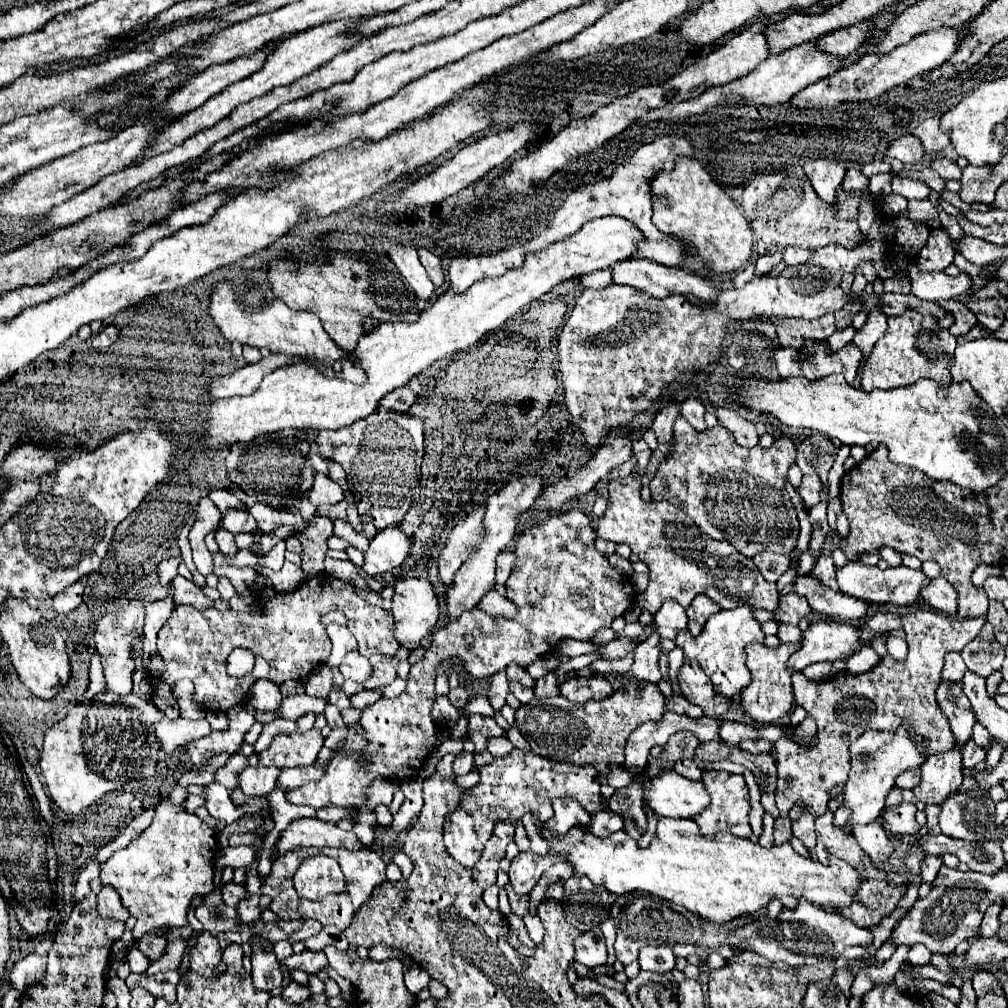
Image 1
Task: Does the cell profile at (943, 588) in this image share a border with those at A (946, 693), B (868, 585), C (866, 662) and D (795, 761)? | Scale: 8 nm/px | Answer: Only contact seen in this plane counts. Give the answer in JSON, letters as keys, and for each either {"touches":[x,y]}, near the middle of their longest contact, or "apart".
{"A":"apart","B":{"touches":[921,589]},"C":"apart","D":{"touches":[939,612]}}

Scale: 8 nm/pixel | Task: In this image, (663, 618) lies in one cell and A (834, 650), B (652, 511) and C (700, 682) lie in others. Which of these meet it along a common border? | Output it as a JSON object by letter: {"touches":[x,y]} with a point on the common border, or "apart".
{"A":"apart","B":{"touches":[671,600]},"C":"apart"}

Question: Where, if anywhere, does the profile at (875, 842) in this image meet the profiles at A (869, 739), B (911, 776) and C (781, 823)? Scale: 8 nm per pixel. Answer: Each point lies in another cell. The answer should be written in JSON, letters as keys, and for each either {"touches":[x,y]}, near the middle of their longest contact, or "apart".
{"A":{"touches":[863,824]},"B":"apart","C":"apart"}

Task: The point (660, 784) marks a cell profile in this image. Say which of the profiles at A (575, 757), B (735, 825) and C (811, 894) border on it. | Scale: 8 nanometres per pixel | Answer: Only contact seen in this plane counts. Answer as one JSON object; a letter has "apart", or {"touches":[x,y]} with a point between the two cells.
{"A":"apart","B":{"touches":[707,796]},"C":{"touches":[674,818]}}

